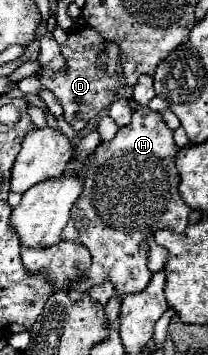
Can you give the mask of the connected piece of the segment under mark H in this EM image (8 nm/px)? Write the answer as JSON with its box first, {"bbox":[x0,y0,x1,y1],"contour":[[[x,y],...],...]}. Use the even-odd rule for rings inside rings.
{"bbox":[62,106,190,296],"contour":[[[148,106],[136,108],[132,114],[132,122],[128,126],[120,128],[118,134],[110,142],[100,142],[94,156],[90,156],[90,160],[86,162],[86,166],[82,170],[84,190],[70,212],[70,220],[68,220],[66,228],[62,230],[62,238],[78,240],[92,254],[92,264],[90,264],[86,276],[72,286],[74,290],[86,292],[90,286],[100,284],[104,280],[110,280],[122,296],[140,292],[142,288],[146,288],[146,284],[150,282],[150,276],[152,276],[152,272],[146,266],[148,238],[162,228],[182,232],[188,226],[190,206],[182,200],[182,196],[178,192],[180,174],[174,164],[176,152],[178,152],[178,146],[172,138],[172,130],[166,126],[162,114],[150,110]]]}

